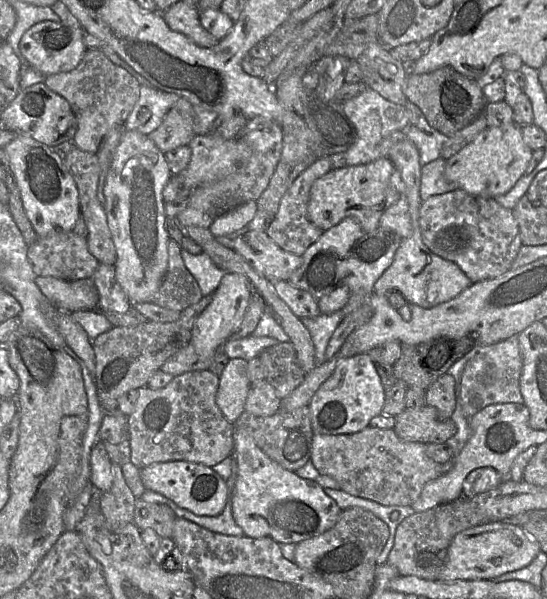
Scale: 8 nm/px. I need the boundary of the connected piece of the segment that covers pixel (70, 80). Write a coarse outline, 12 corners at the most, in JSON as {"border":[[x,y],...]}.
{"border":[[101,51],[44,83],[70,104],[74,145],[97,153],[141,85]]}

